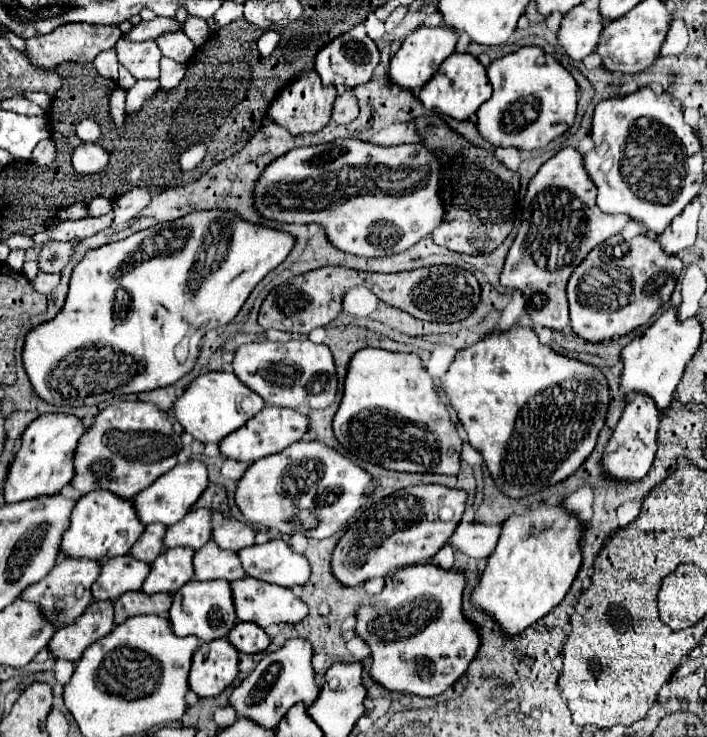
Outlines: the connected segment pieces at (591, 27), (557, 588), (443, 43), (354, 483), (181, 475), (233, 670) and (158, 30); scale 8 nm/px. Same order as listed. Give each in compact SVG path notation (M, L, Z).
M580 4L580 8L572 8L572 12L564 14L558 40L568 56L574 60L584 60L596 50L602 28L604 22L598 10L588 10L584 4Z
M538 502L522 516L510 516L502 524L500 540L488 556L482 578L472 592L472 602L494 616L506 634L520 634L566 596L582 562L582 532L582 520L568 512L562 502Z
M446 26L416 28L402 40L402 46L390 60L388 74L390 74L392 82L402 88L408 88L408 90L422 88L432 78L432 74L438 70L438 66L456 50L456 42L458 42L458 34L452 32L452 28L446 28Z
M300 440L276 456L256 460L240 478L234 500L252 524L262 524L288 536L300 532L308 538L322 540L340 532L372 492L372 474L318 440Z
M190 460L184 464L176 464L176 468L172 468L172 472L168 472L168 476L160 476L160 480L156 480L156 484L148 486L148 490L140 492L134 498L134 508L138 512L138 518L144 524L160 522L160 524L172 526L186 516L186 512L194 506L194 502L200 498L200 494L204 492L206 486L208 486L208 468L204 462Z
M212 640L202 644L192 658L190 690L200 698L218 696L238 678L238 652L228 640Z
M154 18L154 20L142 20L132 28L132 32L126 34L128 40L156 40L156 36L164 36L164 32L182 32L184 22L178 22L176 18Z

